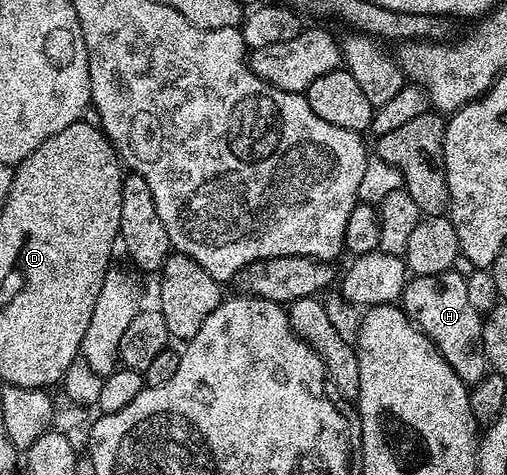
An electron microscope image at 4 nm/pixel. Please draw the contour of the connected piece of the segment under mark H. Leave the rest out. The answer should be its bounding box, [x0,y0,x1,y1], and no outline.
[399,267,489,387]

